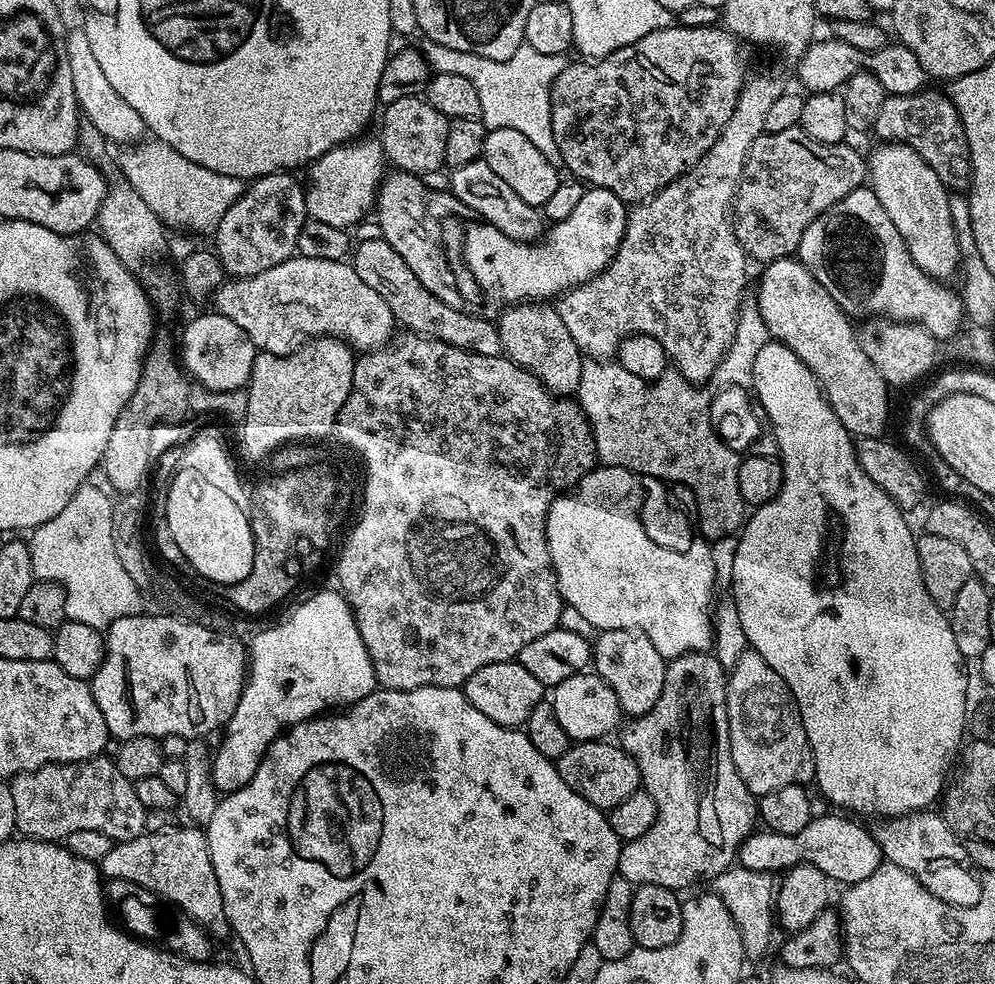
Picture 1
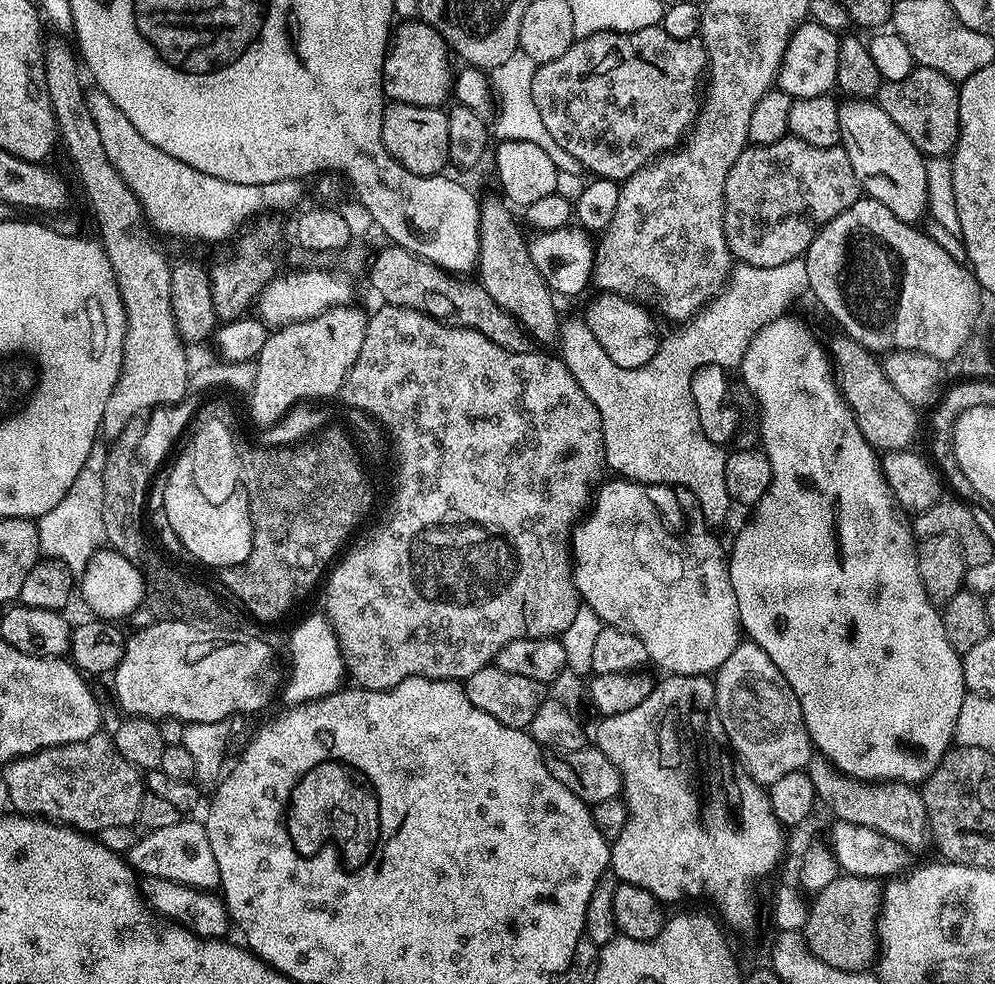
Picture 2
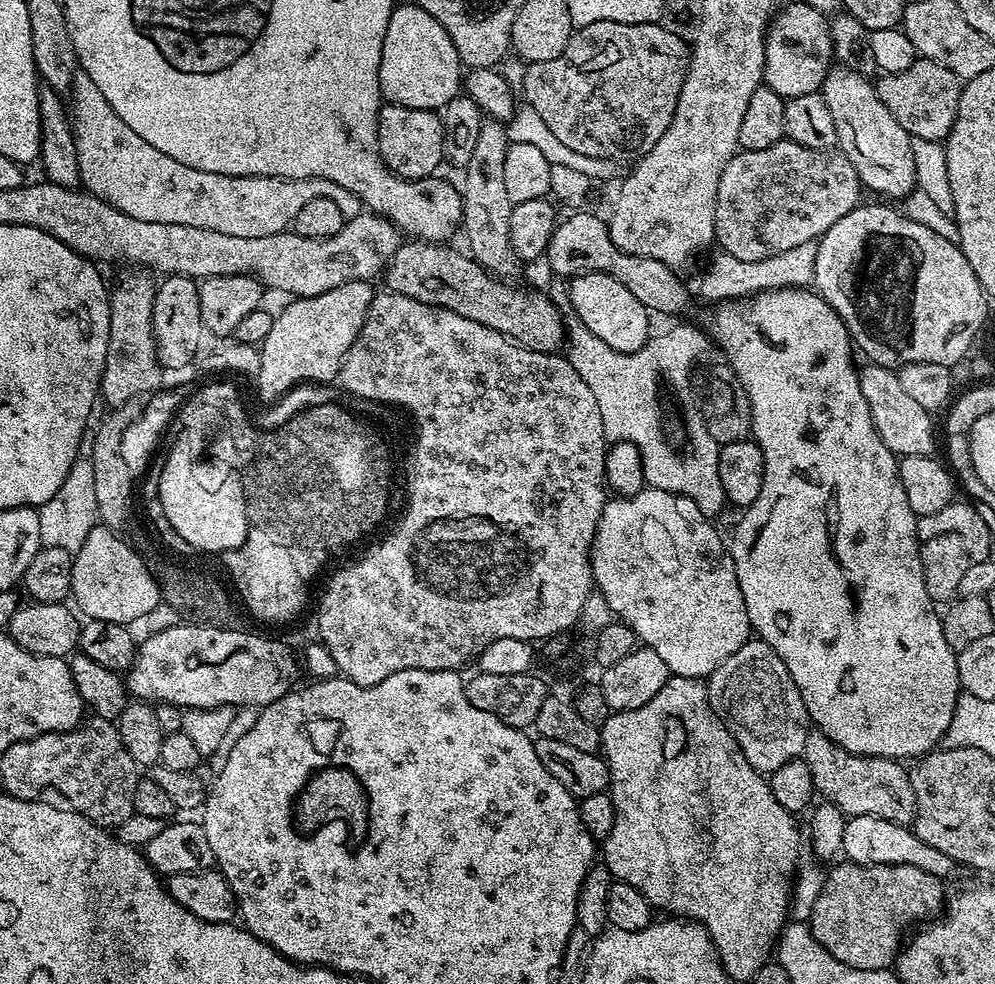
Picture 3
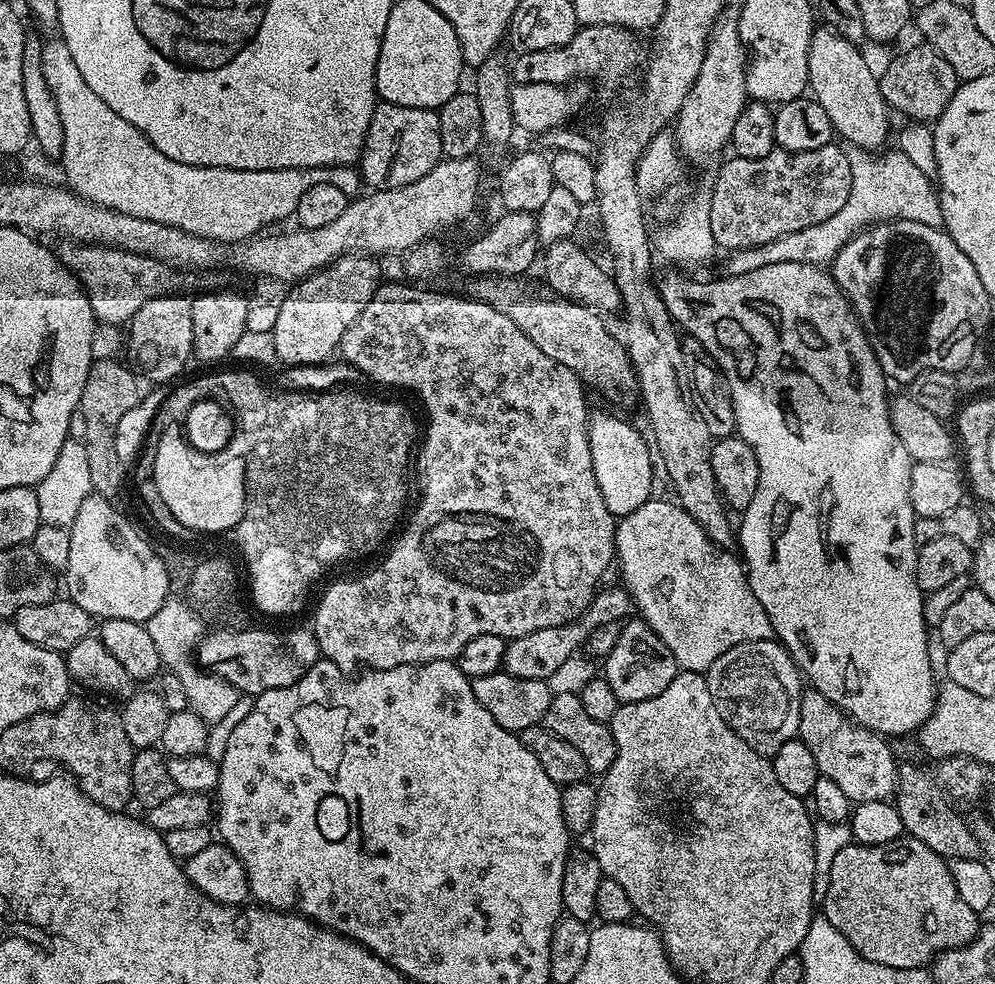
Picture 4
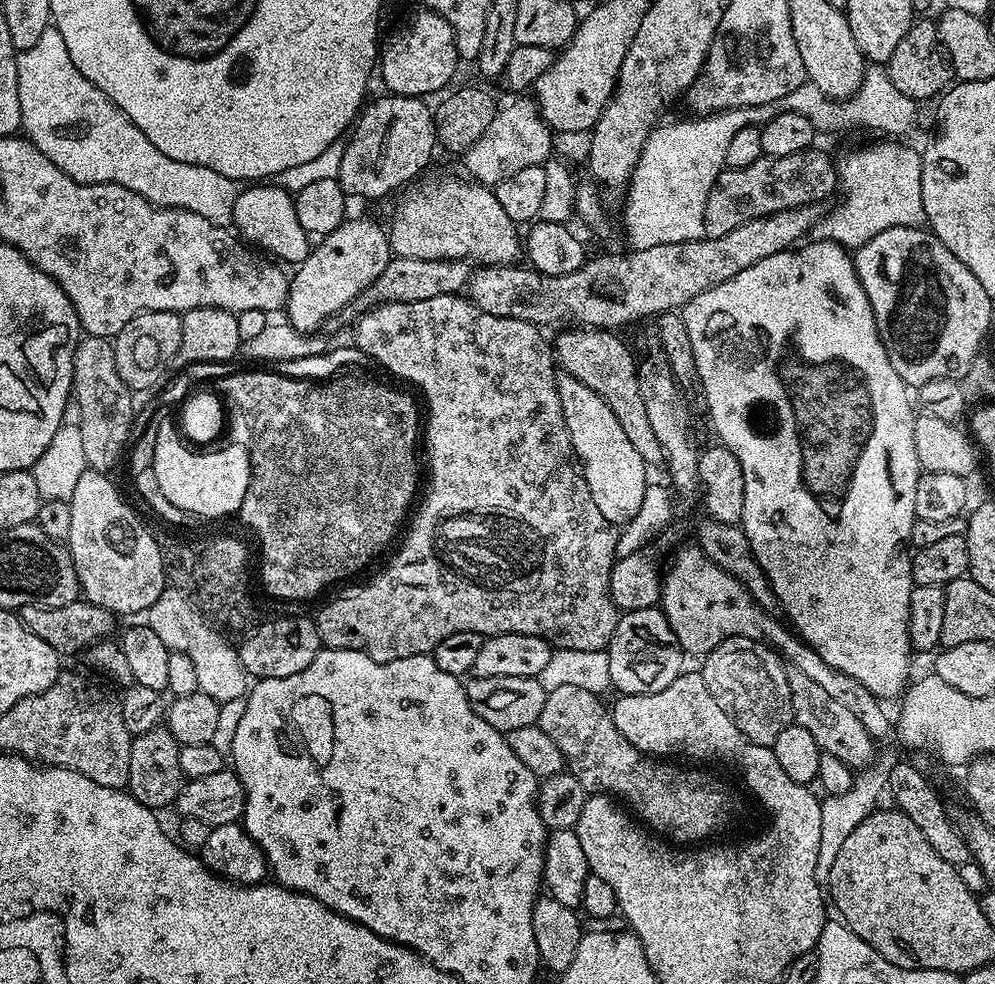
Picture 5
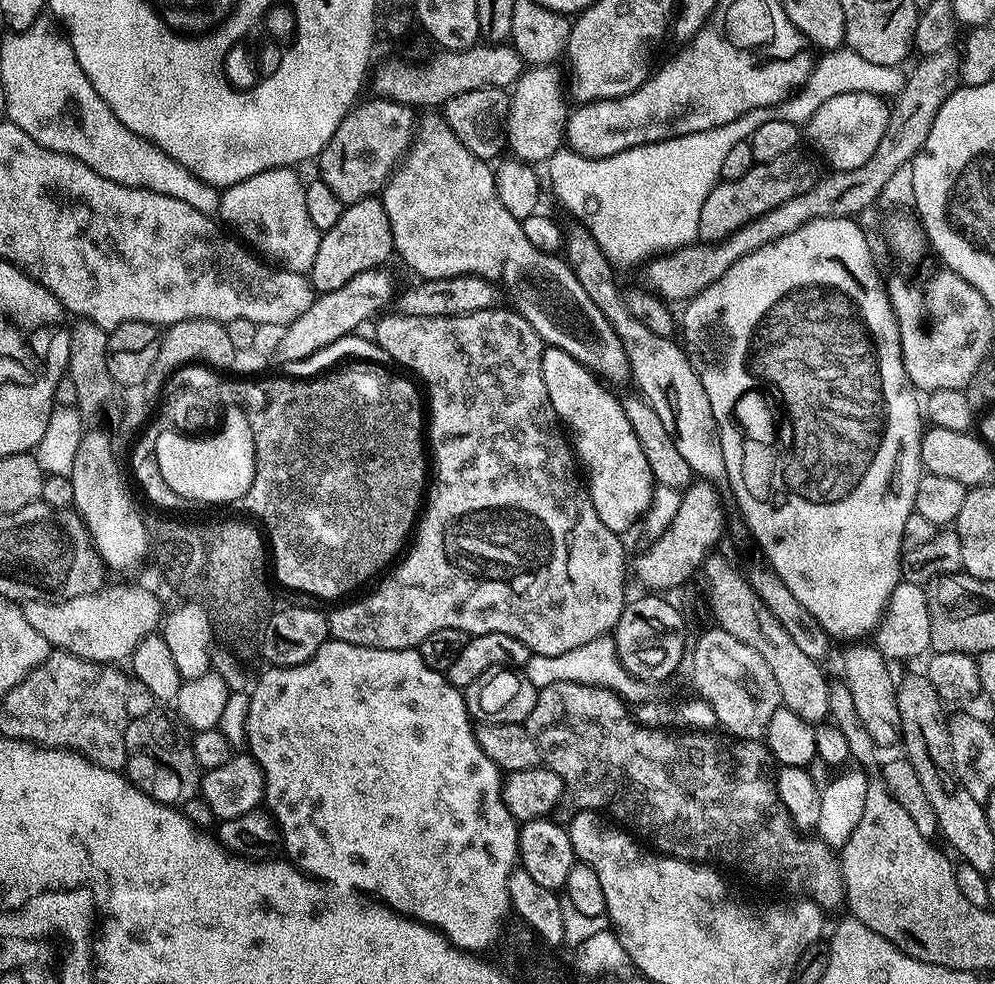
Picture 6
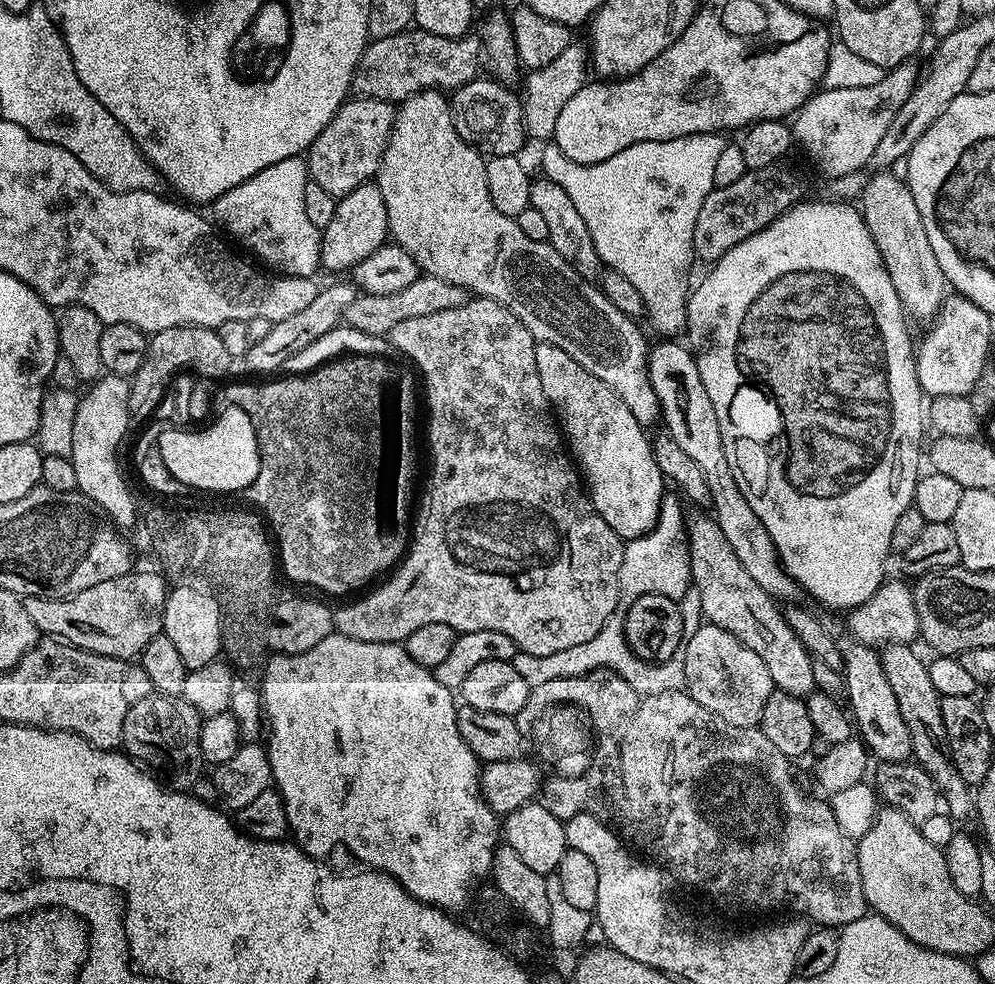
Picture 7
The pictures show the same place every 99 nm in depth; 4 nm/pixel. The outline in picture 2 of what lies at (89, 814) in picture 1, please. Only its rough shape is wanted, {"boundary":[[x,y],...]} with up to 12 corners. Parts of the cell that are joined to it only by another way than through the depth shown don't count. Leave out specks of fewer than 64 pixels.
{"boundary":[[111,735],[3,765],[21,816],[132,828],[146,791]]}

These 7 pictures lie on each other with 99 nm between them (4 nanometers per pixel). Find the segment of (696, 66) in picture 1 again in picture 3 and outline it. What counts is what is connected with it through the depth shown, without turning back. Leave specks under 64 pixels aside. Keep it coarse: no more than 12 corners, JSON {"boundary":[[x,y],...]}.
{"boundary":[[590,22],[524,96],[562,146],[632,162],[666,134],[689,41]]}

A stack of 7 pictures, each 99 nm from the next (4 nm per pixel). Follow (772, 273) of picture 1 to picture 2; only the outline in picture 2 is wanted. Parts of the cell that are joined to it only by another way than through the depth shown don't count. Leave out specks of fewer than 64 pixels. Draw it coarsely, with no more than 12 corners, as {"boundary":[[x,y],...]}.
{"boundary":[[849,336],[830,346],[836,386],[866,442],[898,452],[917,409]]}

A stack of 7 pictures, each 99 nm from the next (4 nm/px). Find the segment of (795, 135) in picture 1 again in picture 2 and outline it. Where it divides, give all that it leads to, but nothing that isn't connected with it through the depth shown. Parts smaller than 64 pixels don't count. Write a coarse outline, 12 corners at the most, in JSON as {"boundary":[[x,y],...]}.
{"boundary":[[794,135],[738,154],[724,233],[782,266],[861,199],[843,146]]}

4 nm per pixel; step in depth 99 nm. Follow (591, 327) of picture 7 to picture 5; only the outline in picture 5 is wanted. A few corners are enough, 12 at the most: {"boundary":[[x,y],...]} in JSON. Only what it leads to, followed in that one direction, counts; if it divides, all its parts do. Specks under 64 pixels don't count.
{"boundary":[[487,184],[407,189],[395,255],[516,264],[521,233]]}

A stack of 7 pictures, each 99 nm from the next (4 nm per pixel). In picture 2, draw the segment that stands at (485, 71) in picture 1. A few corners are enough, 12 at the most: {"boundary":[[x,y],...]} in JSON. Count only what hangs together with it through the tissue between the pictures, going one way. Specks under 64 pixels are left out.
{"boundary":[[518,50],[491,69],[497,141],[534,142],[557,173],[580,163],[550,138],[532,87],[537,67]]}

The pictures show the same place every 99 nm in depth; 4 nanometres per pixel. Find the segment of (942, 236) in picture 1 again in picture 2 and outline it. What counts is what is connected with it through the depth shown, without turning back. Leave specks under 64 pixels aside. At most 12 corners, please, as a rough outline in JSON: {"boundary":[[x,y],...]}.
{"boundary":[[872,100],[840,104],[861,189],[902,222],[928,211],[926,157]]}

